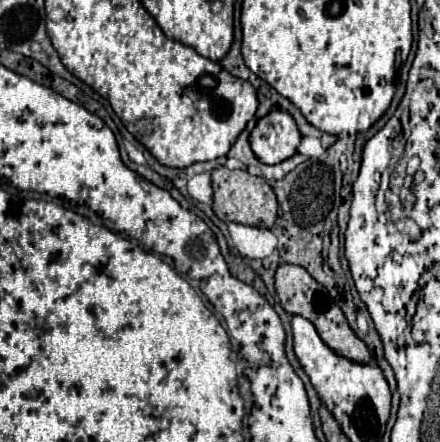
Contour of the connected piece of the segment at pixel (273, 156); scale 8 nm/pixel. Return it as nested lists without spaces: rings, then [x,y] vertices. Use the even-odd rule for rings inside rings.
[[[272,110],[258,120],[250,134],[250,146],[264,164],[278,164],[296,154],[302,140],[294,118],[286,110]]]

